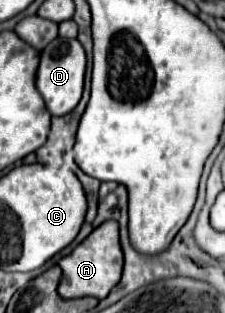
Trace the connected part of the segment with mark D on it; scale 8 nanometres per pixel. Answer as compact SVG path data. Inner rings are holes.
M55 38L51 44L45 46L45 50L41 52L35 84L51 116L65 116L79 104L83 92L83 76L85 76L85 50L77 38L75 40Z

